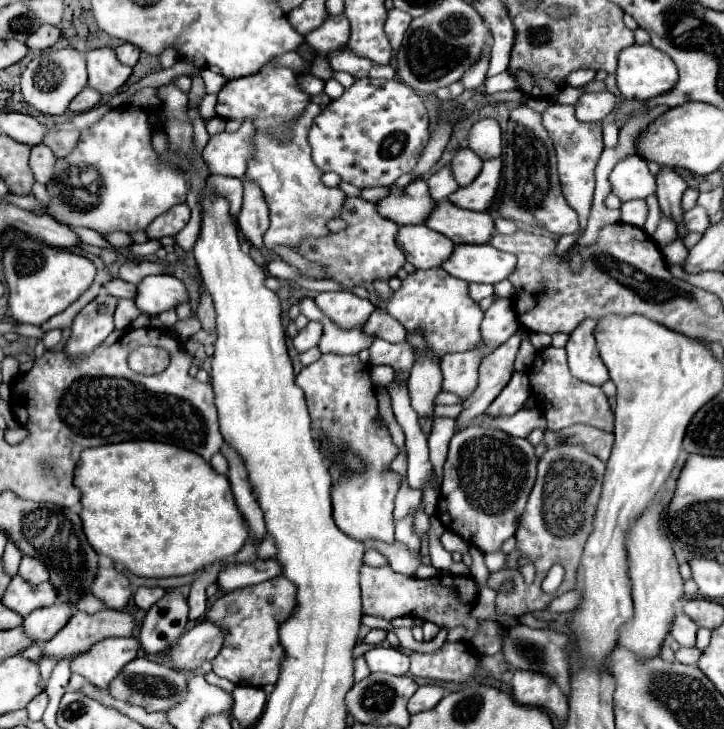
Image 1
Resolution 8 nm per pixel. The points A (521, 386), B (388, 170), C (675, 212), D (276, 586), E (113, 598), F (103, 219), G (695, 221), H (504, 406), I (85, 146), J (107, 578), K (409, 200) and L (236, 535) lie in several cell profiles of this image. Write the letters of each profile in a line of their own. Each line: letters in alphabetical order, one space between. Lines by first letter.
A H
B
C
D
E J
F I
G
K
L

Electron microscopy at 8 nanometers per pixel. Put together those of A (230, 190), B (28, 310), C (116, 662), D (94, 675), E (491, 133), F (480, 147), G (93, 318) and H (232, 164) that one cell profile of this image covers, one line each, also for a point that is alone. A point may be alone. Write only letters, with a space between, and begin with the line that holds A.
A
B
C D
E F
G
H

